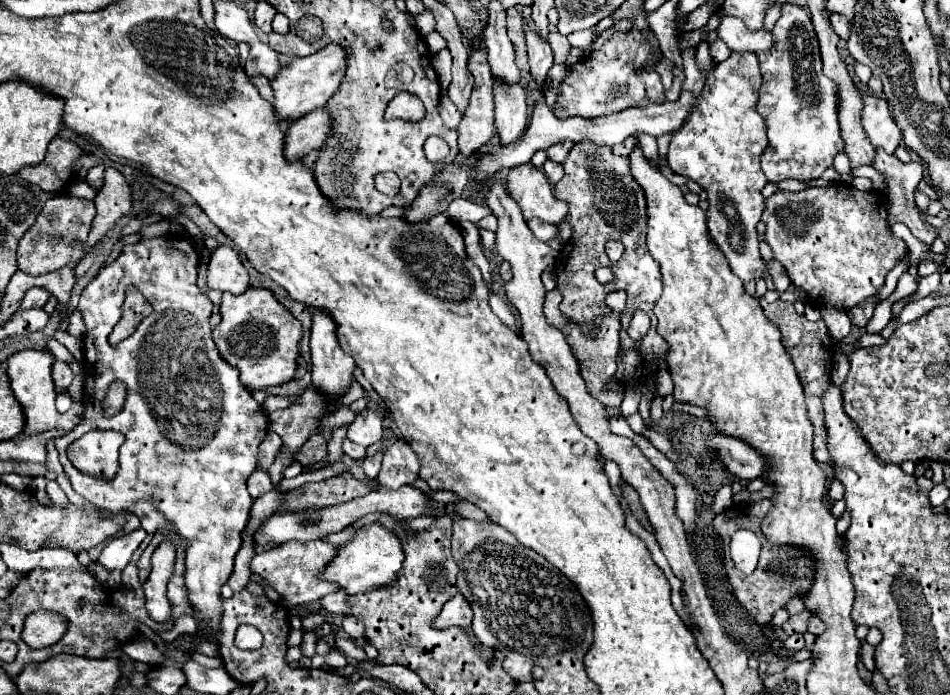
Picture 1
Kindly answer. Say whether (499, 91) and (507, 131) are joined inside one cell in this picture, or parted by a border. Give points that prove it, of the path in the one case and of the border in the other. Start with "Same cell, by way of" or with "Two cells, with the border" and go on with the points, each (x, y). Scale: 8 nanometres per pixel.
Same cell, by way of (506, 111)

